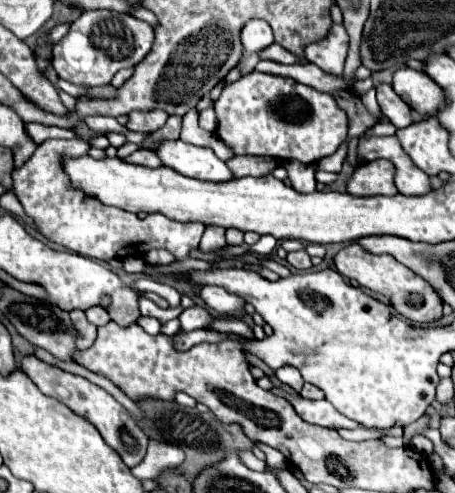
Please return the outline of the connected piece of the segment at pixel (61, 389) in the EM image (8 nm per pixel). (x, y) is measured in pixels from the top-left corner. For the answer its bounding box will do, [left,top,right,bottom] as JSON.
[22,355,148,469]

